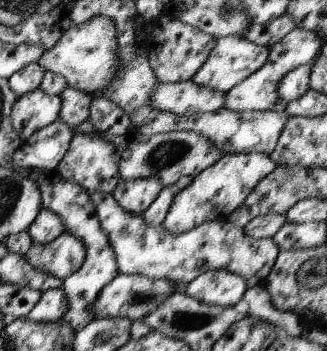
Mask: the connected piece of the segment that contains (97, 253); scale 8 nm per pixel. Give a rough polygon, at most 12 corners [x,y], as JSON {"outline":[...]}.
{"outline":[[34,174],[40,208],[81,240],[85,258],[62,280],[63,321],[78,331],[117,276],[110,243],[81,186]]}

